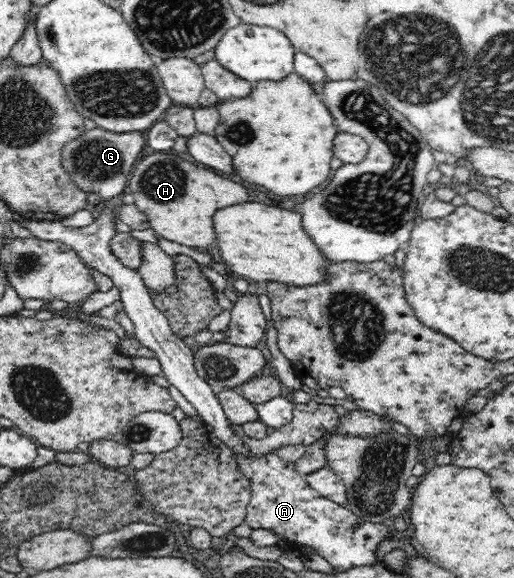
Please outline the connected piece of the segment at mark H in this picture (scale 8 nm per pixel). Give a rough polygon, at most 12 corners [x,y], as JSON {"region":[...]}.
{"region":[[170,151],[126,191],[163,240],[216,256],[219,209],[245,185]]}

